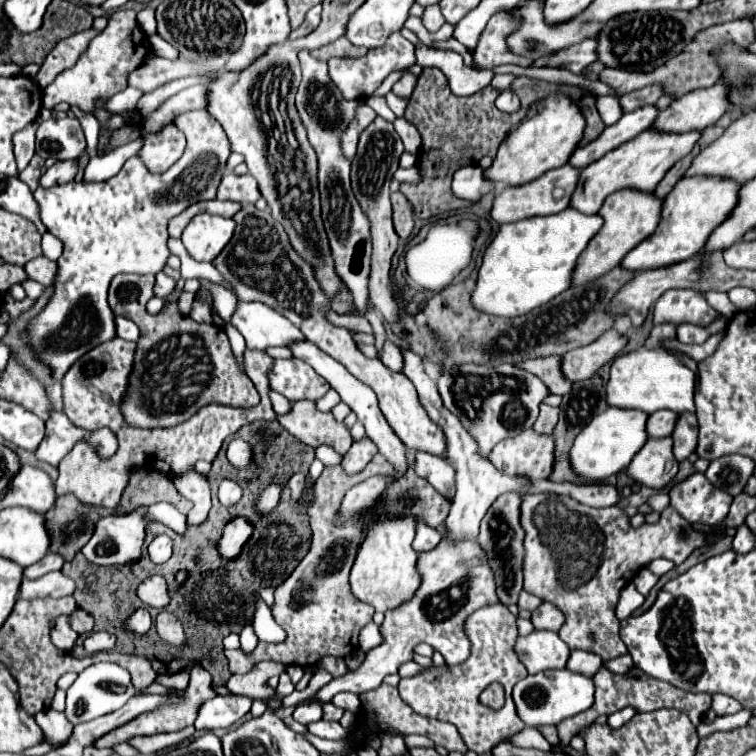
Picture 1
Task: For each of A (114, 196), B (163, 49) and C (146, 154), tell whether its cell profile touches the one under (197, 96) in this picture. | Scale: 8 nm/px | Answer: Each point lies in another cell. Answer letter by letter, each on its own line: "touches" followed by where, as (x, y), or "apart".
A: touches (187, 111)
B: apart
C: touches (159, 128)

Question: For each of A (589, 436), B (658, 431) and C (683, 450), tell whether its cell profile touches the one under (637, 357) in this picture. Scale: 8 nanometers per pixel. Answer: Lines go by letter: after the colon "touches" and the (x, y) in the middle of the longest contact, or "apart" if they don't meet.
A: touches (629, 409)
B: touches (664, 409)
C: touches (686, 411)

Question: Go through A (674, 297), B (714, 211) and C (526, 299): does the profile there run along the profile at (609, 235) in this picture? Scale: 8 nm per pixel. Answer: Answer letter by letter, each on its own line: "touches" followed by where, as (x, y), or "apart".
A: apart
B: touches (648, 235)
C: touches (584, 248)

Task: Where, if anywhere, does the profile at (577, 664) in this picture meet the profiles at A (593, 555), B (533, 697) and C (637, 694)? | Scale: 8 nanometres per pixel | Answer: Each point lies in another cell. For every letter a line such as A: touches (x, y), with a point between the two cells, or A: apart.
A: touches (590, 652)
B: touches (578, 672)
C: touches (597, 670)

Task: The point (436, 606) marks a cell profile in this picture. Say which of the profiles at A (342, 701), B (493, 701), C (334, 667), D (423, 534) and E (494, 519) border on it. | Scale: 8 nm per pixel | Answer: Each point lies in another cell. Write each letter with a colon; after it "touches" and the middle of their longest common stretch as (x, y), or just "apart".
A: touches (345, 691)
B: apart
C: touches (342, 675)
D: touches (431, 548)
E: touches (489, 567)

